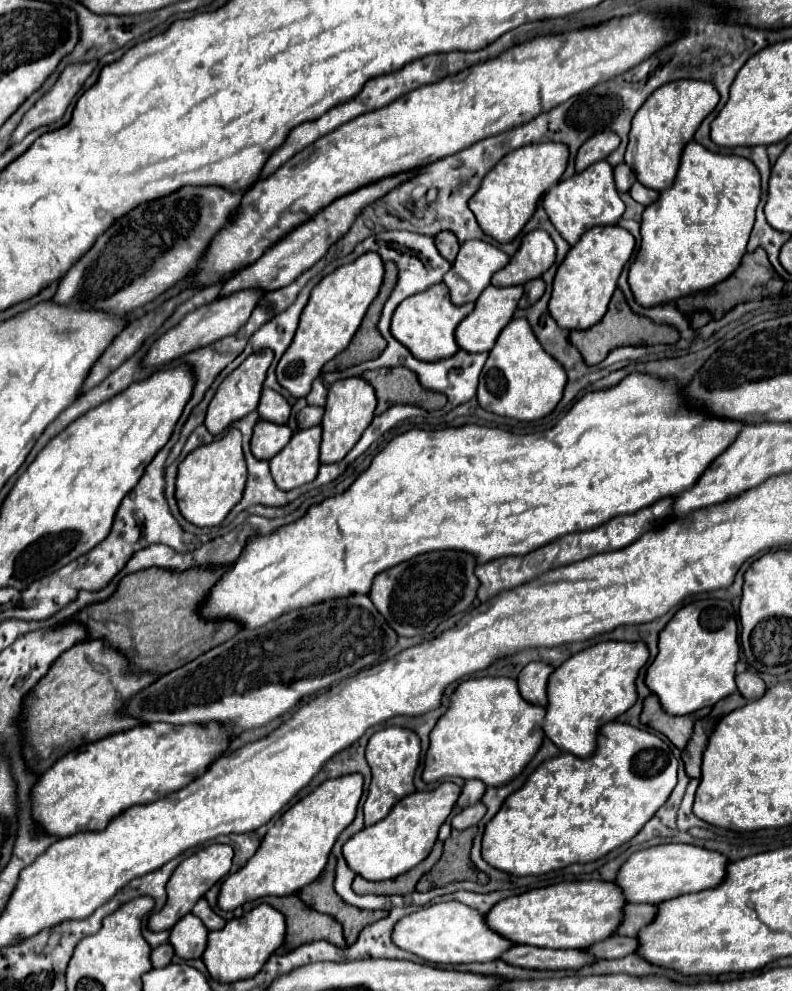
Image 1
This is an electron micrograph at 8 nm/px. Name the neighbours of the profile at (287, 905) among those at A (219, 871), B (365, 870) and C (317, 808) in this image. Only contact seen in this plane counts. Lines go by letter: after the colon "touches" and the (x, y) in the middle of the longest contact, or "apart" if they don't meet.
A: apart
B: apart
C: touches (284, 895)

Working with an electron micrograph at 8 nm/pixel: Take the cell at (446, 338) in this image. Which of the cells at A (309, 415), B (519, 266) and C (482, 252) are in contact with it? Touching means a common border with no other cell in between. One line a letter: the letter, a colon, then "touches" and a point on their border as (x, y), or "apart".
A: apart
B: apart
C: touches (449, 297)

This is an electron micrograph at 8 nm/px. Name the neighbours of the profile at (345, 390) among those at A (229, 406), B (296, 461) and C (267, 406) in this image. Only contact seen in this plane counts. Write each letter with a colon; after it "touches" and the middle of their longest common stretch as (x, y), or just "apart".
A: apart
B: touches (319, 445)
C: apart

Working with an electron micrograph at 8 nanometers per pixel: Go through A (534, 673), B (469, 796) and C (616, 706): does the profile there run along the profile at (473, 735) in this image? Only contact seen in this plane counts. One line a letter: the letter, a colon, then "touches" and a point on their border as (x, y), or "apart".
A: touches (524, 698)
B: touches (477, 780)
C: touches (542, 723)

